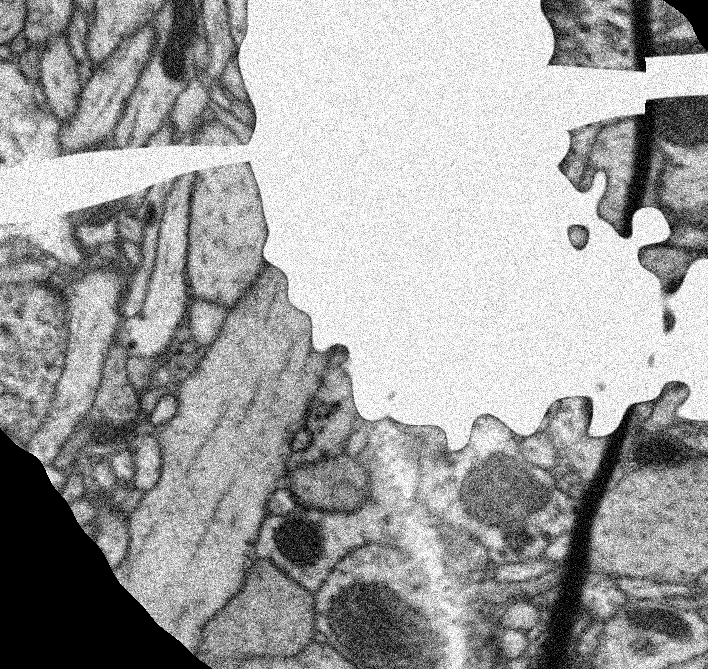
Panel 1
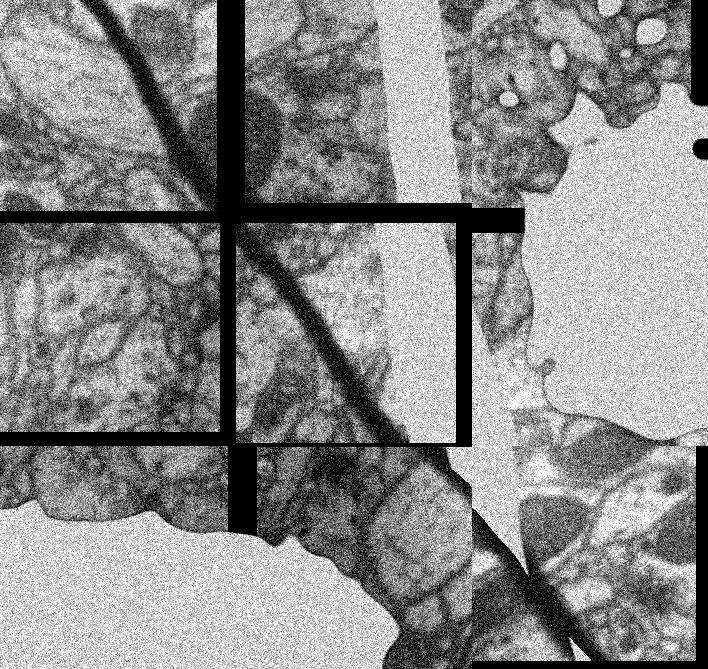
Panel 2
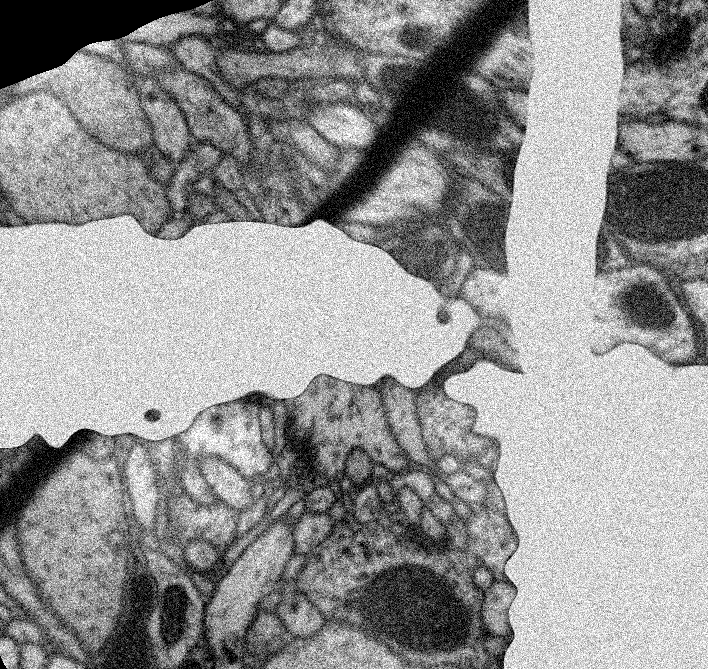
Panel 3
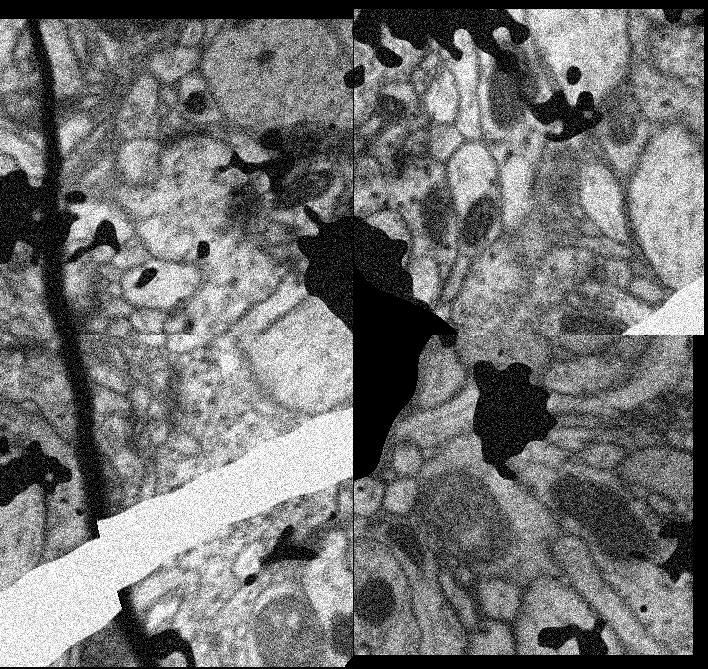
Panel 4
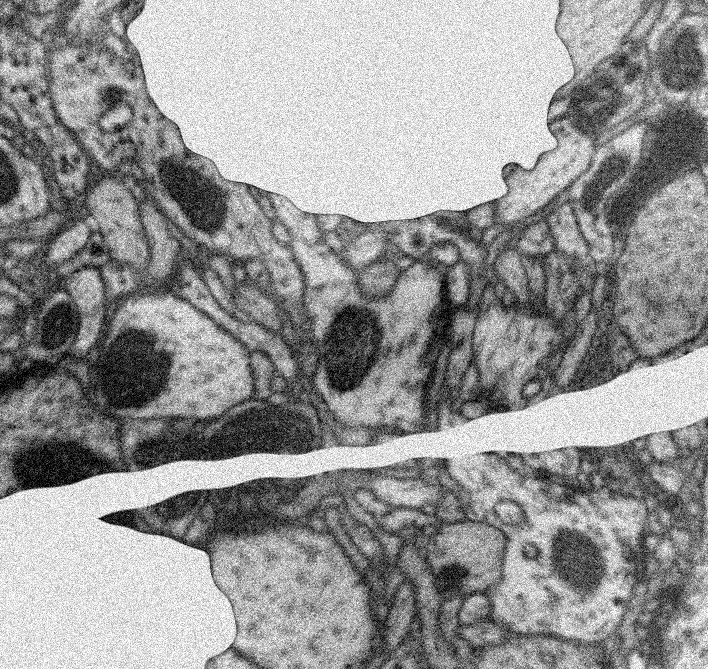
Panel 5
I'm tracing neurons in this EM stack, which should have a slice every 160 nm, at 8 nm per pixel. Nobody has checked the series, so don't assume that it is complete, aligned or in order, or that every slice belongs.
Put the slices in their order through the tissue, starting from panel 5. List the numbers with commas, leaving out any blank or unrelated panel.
5, 3, 2, 4, 1

